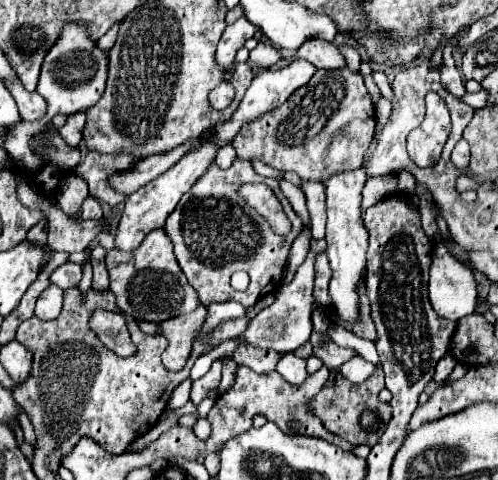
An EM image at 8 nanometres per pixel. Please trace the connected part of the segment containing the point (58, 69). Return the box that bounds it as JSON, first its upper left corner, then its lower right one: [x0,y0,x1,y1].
[38,23,108,123]

